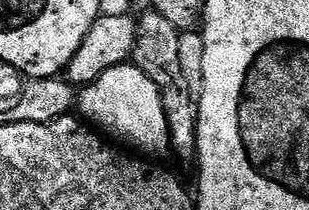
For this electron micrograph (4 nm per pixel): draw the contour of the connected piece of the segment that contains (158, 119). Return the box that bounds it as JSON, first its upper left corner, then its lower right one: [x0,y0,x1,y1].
[76,65,170,154]

